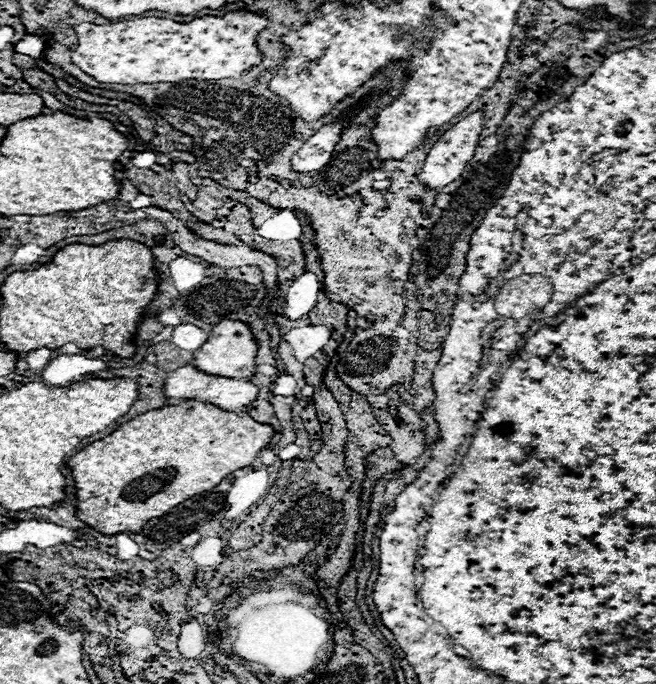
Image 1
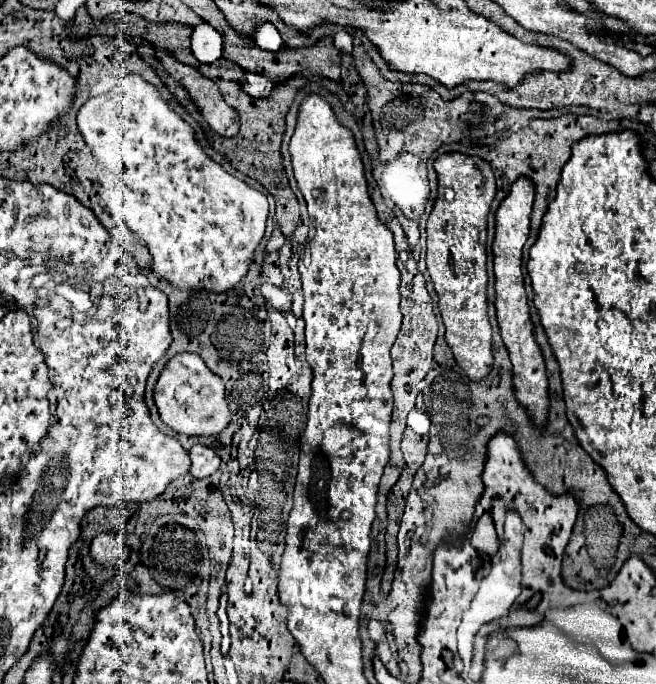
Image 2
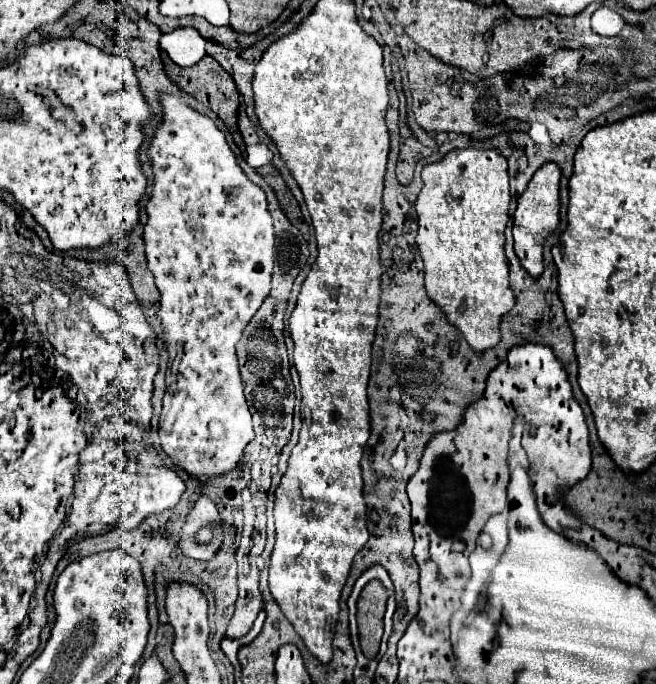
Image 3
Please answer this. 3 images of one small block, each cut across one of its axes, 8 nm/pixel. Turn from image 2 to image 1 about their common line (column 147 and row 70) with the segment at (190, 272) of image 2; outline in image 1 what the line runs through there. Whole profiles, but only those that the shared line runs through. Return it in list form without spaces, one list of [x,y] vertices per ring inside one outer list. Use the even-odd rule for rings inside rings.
[[[244,10],[226,12],[222,18],[204,16],[192,22],[174,22],[166,18],[136,18],[116,24],[78,24],[74,30],[78,34],[78,48],[72,52],[72,62],[104,84],[156,84],[156,82],[182,82],[182,80],[222,80],[238,78],[244,70],[260,64],[260,52],[256,48],[256,36],[268,26],[268,18],[256,16]]]

